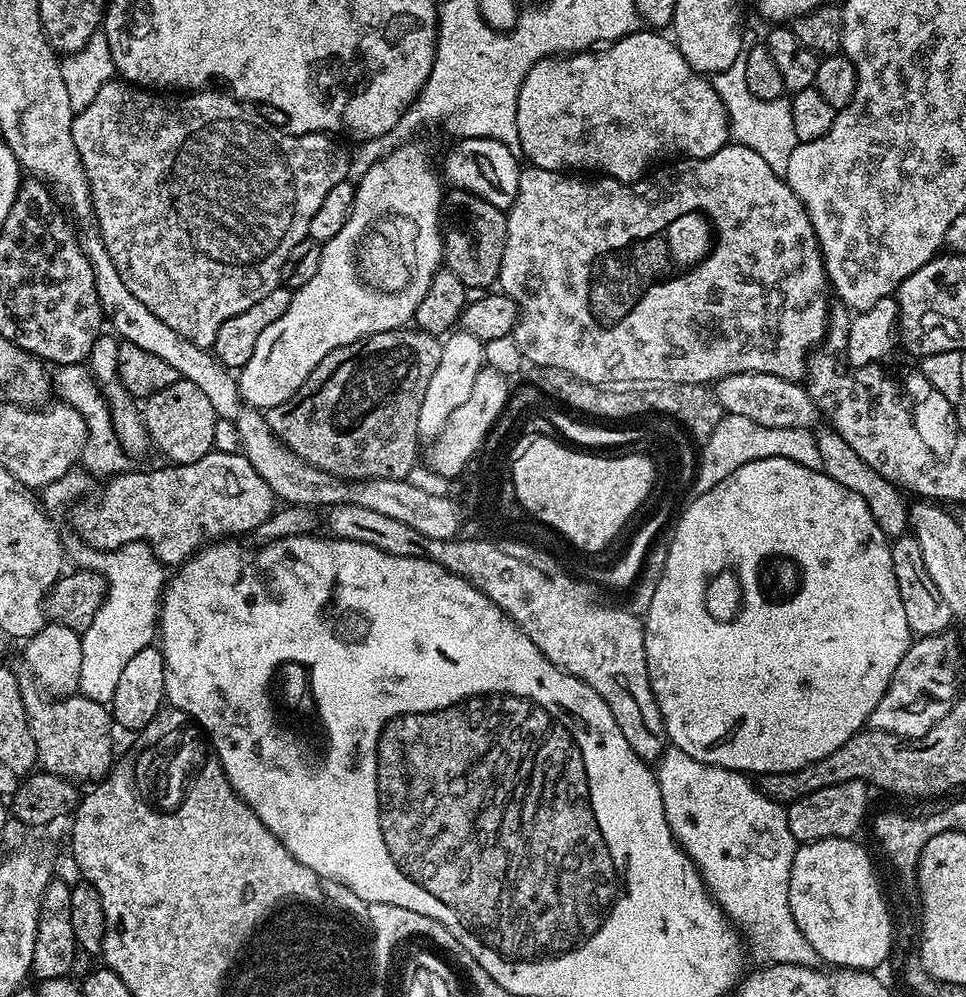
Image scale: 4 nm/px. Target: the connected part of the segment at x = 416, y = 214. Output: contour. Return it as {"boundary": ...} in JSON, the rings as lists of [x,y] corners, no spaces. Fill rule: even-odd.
{"boundary":[[[400,143],[393,152],[386,154],[374,166],[370,166],[370,170],[366,170],[366,178],[362,178],[362,182],[356,185],[354,206],[350,210],[350,218],[346,218],[346,226],[342,226],[342,230],[338,230],[338,234],[334,234],[334,238],[323,241],[322,258],[318,262],[318,271],[314,274],[314,278],[310,278],[310,282],[306,282],[306,286],[295,289],[292,292],[290,306],[286,306],[286,314],[282,314],[282,318],[277,318],[275,322],[270,322],[270,326],[266,326],[266,330],[262,330],[262,335],[254,346],[254,354],[250,354],[250,362],[246,362],[246,366],[238,369],[240,397],[251,408],[267,410],[278,406],[282,402],[286,402],[286,398],[294,395],[302,386],[302,382],[306,382],[306,378],[314,370],[314,366],[318,366],[318,362],[322,362],[322,358],[326,358],[326,354],[330,354],[335,348],[358,342],[362,338],[369,336],[371,332],[389,332],[395,328],[403,328],[415,317],[418,310],[418,302],[422,302],[422,298],[426,296],[426,290],[430,290],[430,282],[434,282],[434,274],[439,272],[442,267],[444,259],[442,205],[446,195],[445,189],[440,189],[442,180],[438,175],[437,169],[435,172],[432,169],[431,162],[428,161],[427,150],[416,143]]]}

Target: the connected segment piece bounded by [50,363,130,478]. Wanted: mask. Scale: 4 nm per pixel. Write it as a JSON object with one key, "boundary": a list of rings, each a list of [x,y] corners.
{"boundary":[[[78,363],[57,365],[50,376],[50,384],[55,397],[64,404],[77,409],[87,424],[87,438],[80,455],[81,467],[89,475],[107,478],[129,469],[130,457],[114,434],[113,420],[110,418],[109,406],[104,400],[92,371],[88,366]]]}

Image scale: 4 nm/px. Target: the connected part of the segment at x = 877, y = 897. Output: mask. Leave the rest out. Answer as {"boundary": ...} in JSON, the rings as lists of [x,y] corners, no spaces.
{"boundary":[[[835,836],[834,838],[826,838],[825,840],[810,840],[804,843],[801,843],[799,847],[797,847],[796,853],[794,854],[794,862],[792,863],[792,869],[790,870],[790,910],[792,911],[792,920],[798,926],[798,930],[802,930],[802,934],[806,938],[806,942],[810,942],[810,946],[814,946],[814,950],[818,950],[818,954],[820,955],[821,961],[825,965],[835,966],[836,968],[854,968],[857,970],[876,970],[876,967],[879,966],[880,963],[883,962],[884,959],[887,958],[888,955],[892,952],[892,930],[894,931],[894,916],[891,912],[888,913],[888,908],[890,908],[889,901],[886,899],[885,889],[880,888],[880,880],[876,877],[876,868],[872,865],[872,860],[868,857],[868,852],[863,848],[860,844],[855,844],[857,841],[852,838],[845,838],[842,836]]]}

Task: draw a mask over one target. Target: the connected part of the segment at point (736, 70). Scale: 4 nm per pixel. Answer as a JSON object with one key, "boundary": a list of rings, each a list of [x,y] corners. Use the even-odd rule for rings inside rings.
{"boundary":[[[736,63],[725,72],[717,72],[711,77],[712,88],[718,94],[728,115],[728,130],[735,143],[754,150],[774,174],[786,177],[786,166],[790,166],[790,154],[794,154],[798,143],[794,134],[794,114],[792,105],[785,100],[763,100],[748,89],[748,76],[744,73],[743,63]]]}

